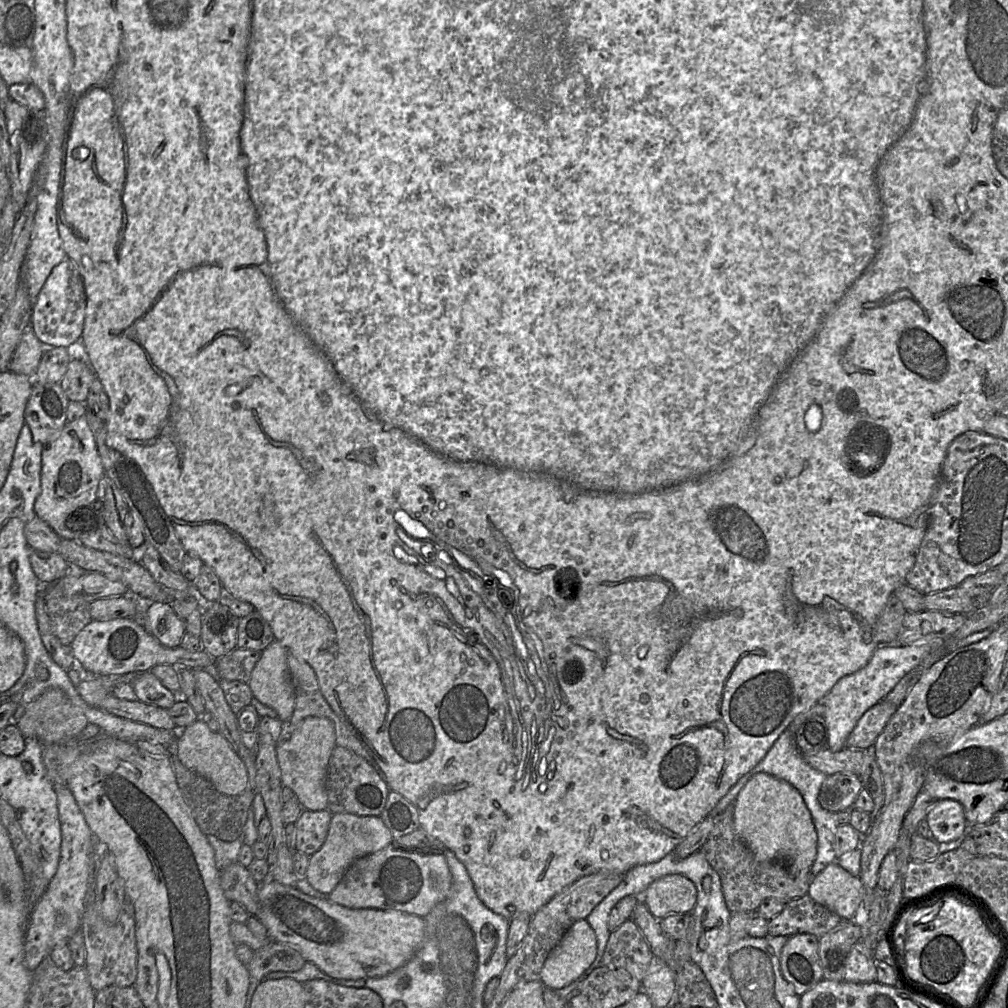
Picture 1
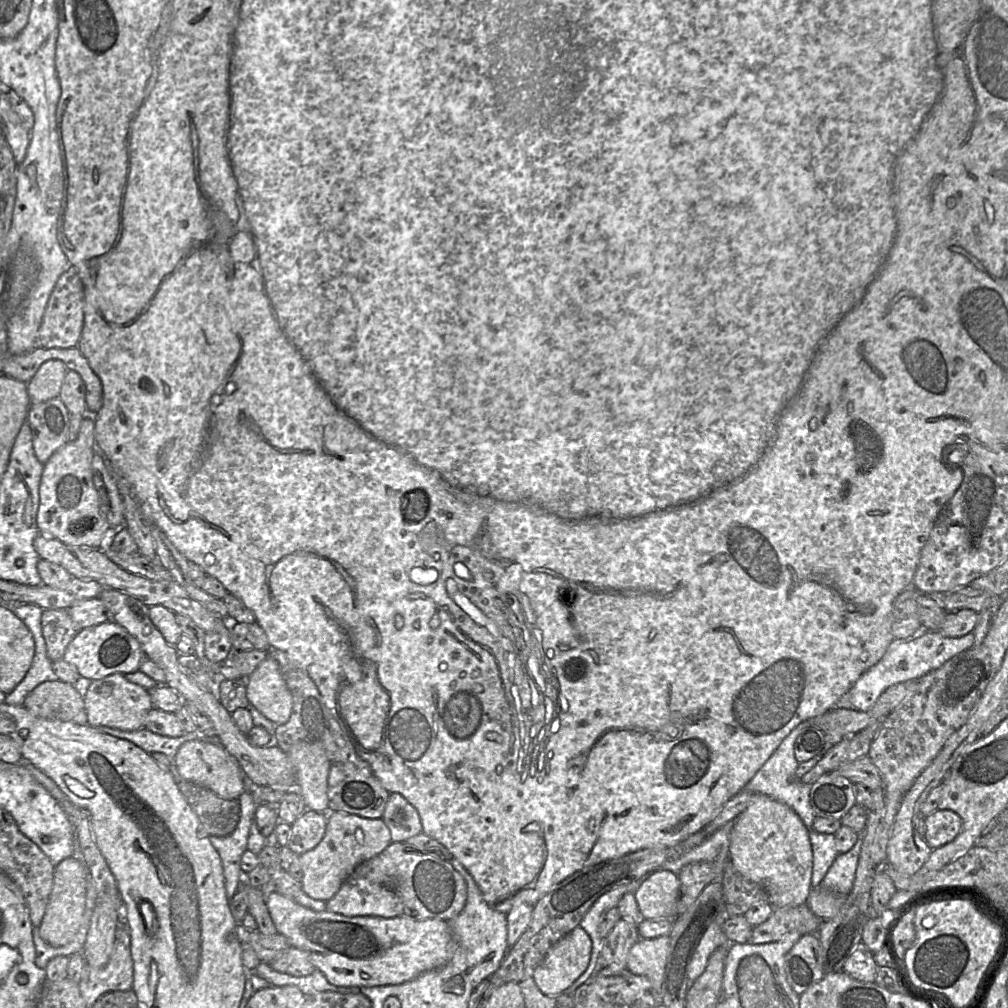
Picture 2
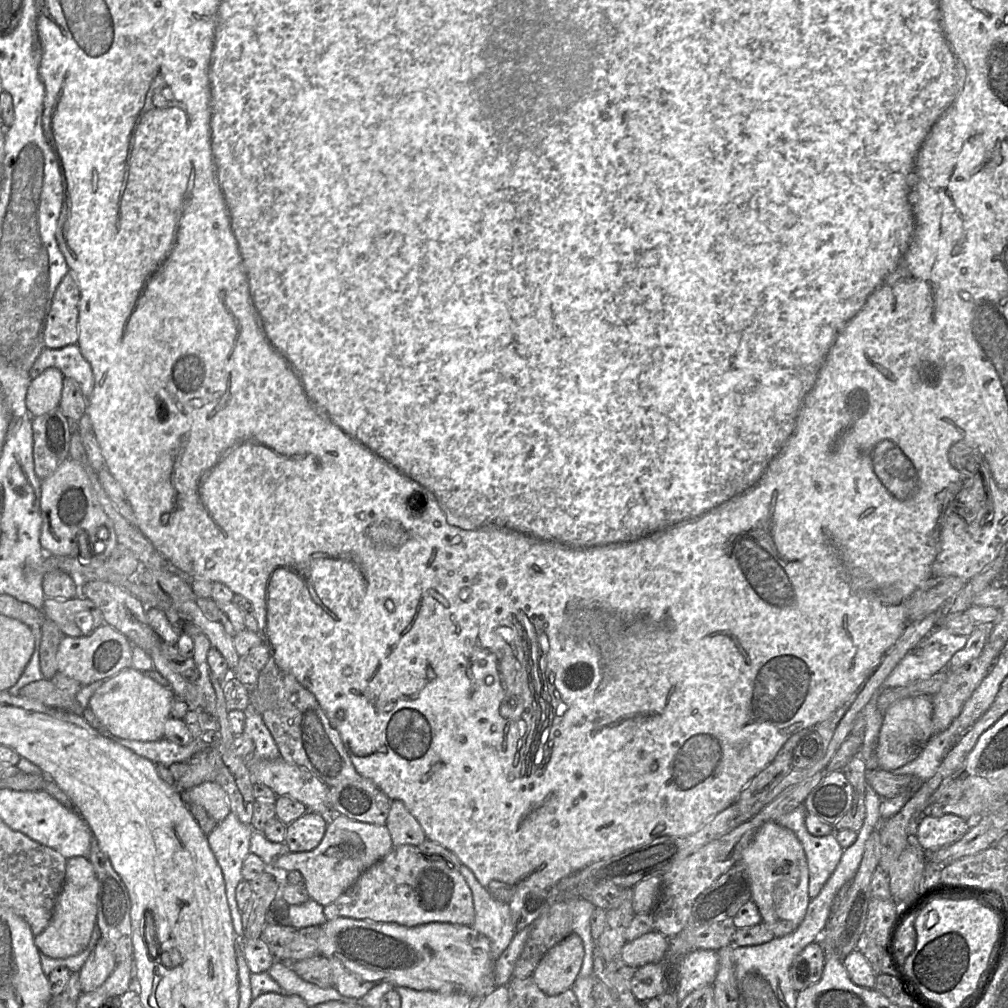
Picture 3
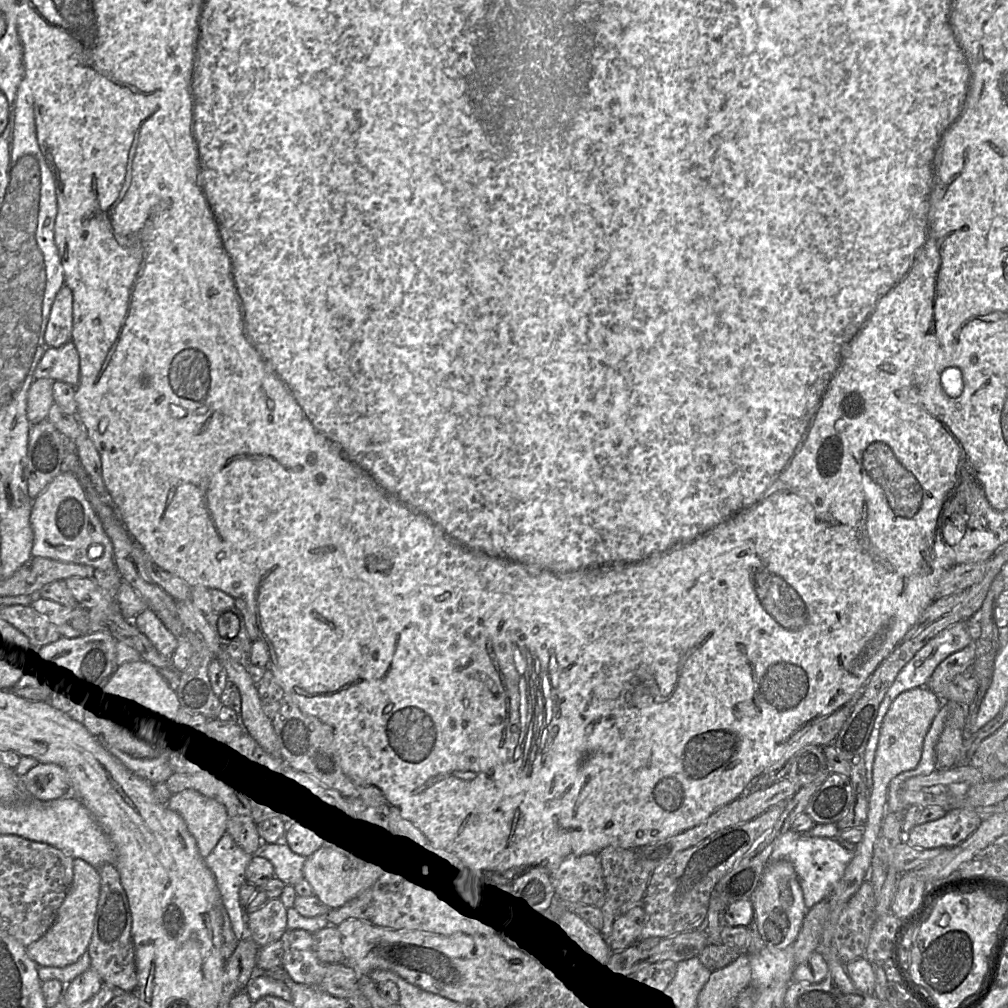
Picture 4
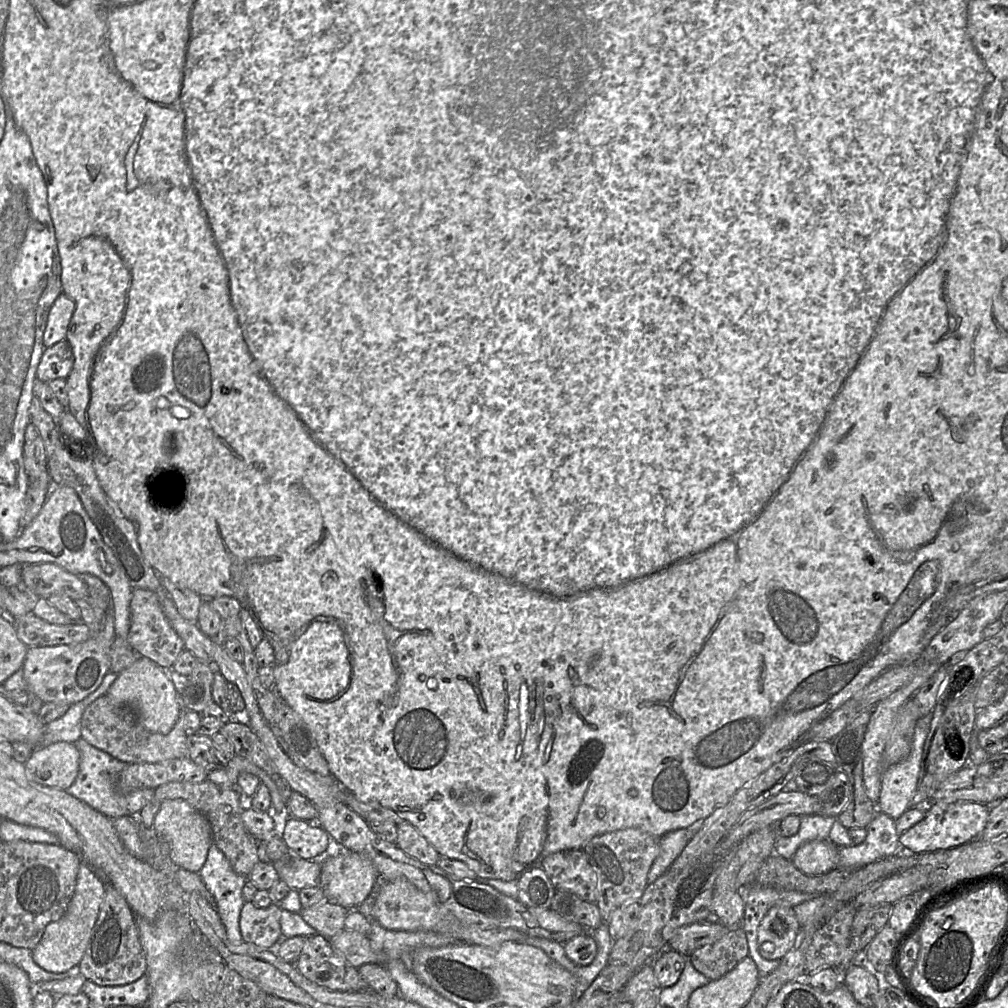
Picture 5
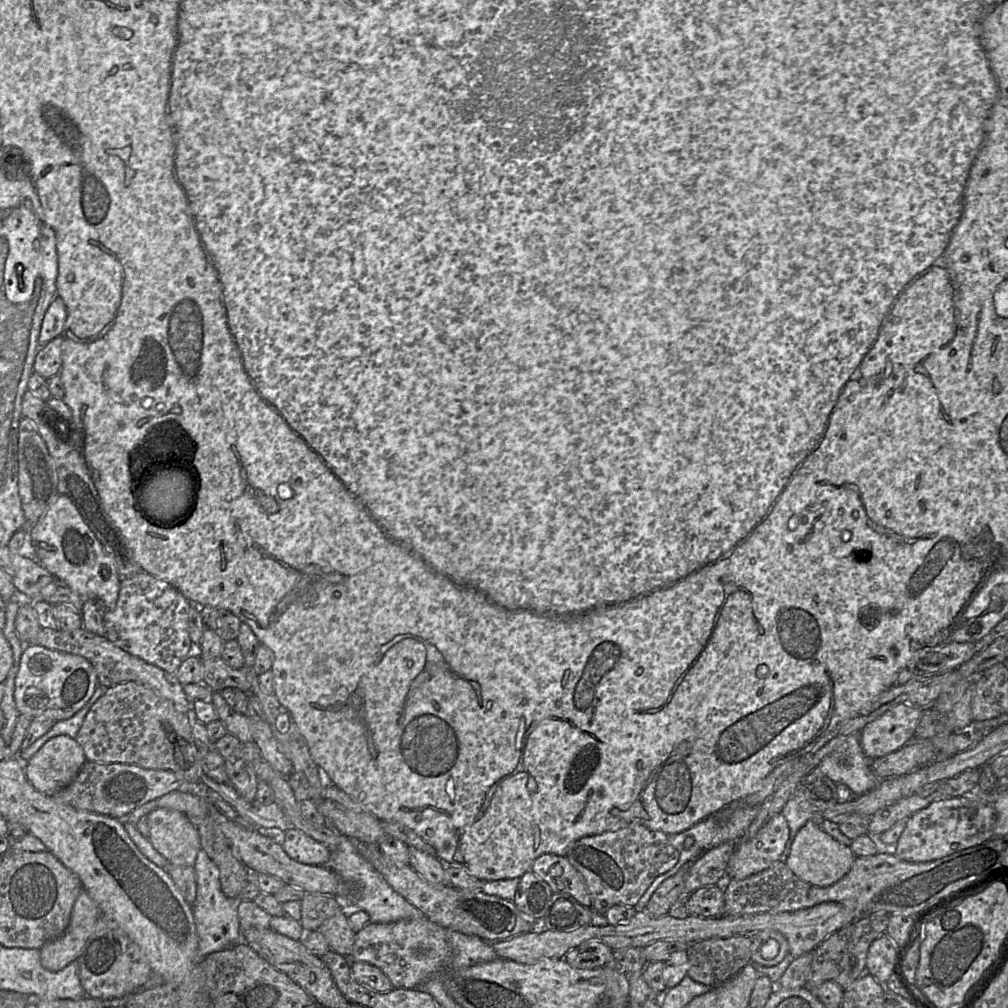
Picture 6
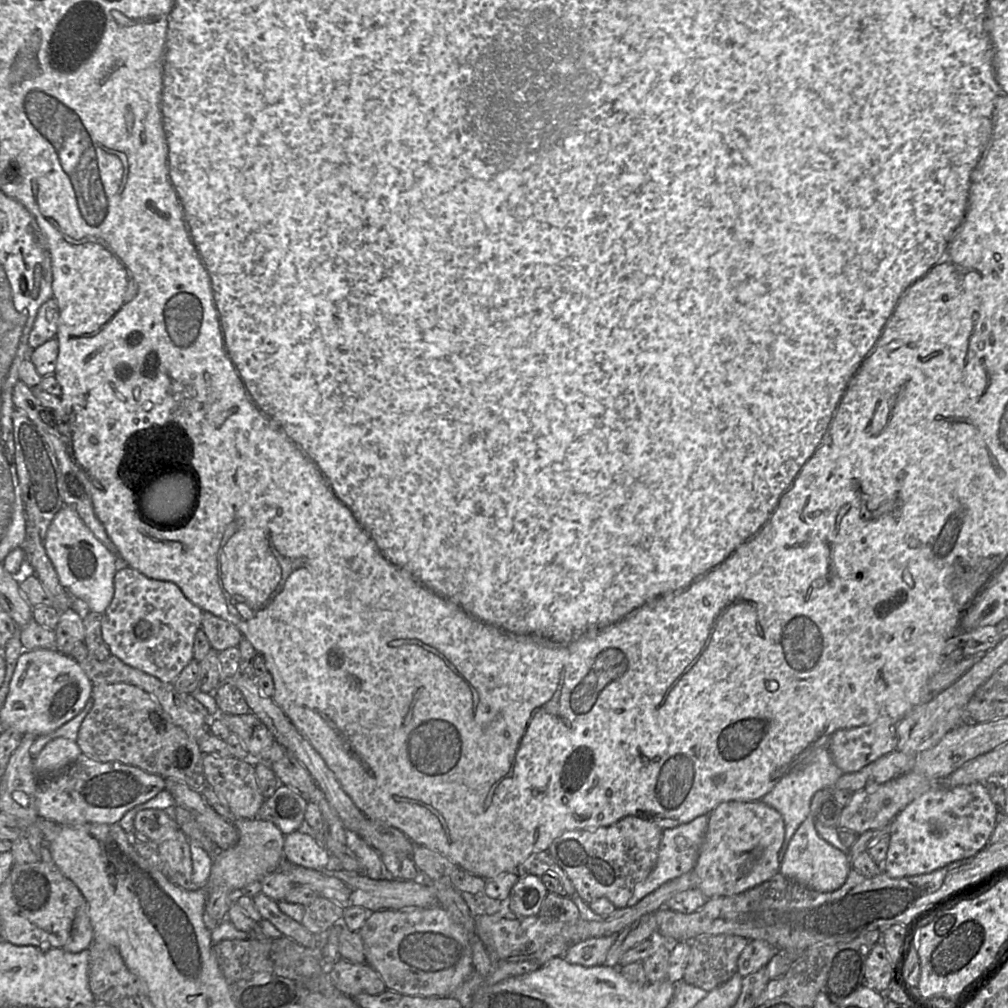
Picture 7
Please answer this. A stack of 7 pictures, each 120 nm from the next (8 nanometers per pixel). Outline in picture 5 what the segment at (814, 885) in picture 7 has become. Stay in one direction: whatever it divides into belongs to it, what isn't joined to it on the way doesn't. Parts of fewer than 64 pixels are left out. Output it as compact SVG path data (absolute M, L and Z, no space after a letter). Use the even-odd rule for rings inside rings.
M829 839L808 841L797 849L791 861L805 874L826 874L838 867L839 847Z

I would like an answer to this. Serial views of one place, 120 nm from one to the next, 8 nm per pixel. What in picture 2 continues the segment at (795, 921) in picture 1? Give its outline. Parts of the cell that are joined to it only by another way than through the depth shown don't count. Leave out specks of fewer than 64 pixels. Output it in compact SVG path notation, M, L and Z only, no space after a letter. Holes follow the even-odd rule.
M806 903L775 908L765 922L753 927L750 943L776 942L792 931L801 935L817 934L823 922L824 920L815 915Z

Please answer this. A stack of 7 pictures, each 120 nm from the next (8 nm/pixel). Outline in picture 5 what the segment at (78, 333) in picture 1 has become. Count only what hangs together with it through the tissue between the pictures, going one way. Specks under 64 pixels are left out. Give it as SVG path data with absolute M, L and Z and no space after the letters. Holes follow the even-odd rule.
M61 293L53 302L43 333L43 346L51 347L57 342L66 339L67 329L73 312L74 301L66 294Z

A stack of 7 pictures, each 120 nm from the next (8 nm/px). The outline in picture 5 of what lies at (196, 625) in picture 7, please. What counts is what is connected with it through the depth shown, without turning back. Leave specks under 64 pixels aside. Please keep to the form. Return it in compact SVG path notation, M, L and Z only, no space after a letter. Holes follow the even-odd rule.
M133 589L130 613L128 646L143 657L151 659L163 669L172 668L177 657L185 649L184 642L166 619L157 594L146 589Z

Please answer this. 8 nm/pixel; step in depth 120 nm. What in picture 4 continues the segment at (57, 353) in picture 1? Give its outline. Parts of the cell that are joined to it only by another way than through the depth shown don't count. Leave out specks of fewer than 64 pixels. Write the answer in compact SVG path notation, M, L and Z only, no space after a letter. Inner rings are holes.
M50 378L35 379L32 382L27 396L27 417L32 425L48 420L49 410L55 403L54 382Z

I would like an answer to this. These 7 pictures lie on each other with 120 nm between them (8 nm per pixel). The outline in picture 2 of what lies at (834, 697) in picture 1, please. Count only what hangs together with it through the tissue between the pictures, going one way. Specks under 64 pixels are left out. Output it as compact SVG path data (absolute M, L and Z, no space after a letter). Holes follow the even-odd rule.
M934 630L921 631L906 640L894 640L881 660L865 671L835 706L869 711L882 692L891 685L918 679L926 675L930 671L941 667L953 656L971 648L973 643L973 632L961 637L948 637Z

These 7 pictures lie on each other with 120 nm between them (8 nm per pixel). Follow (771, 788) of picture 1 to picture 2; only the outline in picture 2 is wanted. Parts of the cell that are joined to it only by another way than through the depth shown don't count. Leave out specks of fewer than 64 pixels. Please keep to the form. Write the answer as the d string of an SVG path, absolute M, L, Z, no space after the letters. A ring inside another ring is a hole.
M754 793L746 809L733 820L729 851L734 868L767 892L774 909L806 903L812 889L812 846L806 826L787 804Z

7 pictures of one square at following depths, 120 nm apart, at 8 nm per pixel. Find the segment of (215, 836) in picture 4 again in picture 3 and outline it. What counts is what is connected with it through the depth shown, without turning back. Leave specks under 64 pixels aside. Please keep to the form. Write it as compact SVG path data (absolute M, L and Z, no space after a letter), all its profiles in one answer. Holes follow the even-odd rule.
M206 781L182 790L181 797L186 805L202 806L218 824L230 813L227 794L219 784L213 781Z

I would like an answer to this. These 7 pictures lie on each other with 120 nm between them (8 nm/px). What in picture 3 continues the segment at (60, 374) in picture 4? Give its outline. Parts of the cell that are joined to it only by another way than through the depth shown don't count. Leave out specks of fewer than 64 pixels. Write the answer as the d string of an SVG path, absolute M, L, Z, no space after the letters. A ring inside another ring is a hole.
M77 344L60 349L44 348L30 369L31 380L50 367L59 369L64 377L74 379L88 404L94 391L94 374Z

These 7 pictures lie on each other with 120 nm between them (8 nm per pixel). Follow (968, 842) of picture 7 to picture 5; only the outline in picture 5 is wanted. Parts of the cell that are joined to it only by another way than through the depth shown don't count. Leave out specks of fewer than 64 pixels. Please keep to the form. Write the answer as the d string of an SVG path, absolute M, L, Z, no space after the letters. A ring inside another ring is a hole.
M930 802L923 820L900 834L900 848L914 854L935 852L977 839L986 826L991 806L974 802Z

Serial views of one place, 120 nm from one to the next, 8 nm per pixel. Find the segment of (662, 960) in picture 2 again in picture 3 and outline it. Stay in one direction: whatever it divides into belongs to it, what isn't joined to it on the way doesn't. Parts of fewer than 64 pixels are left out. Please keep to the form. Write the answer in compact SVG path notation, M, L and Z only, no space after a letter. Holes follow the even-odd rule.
M652 931L627 942L619 955L621 964L640 967L650 963L661 963L669 946L669 939Z

